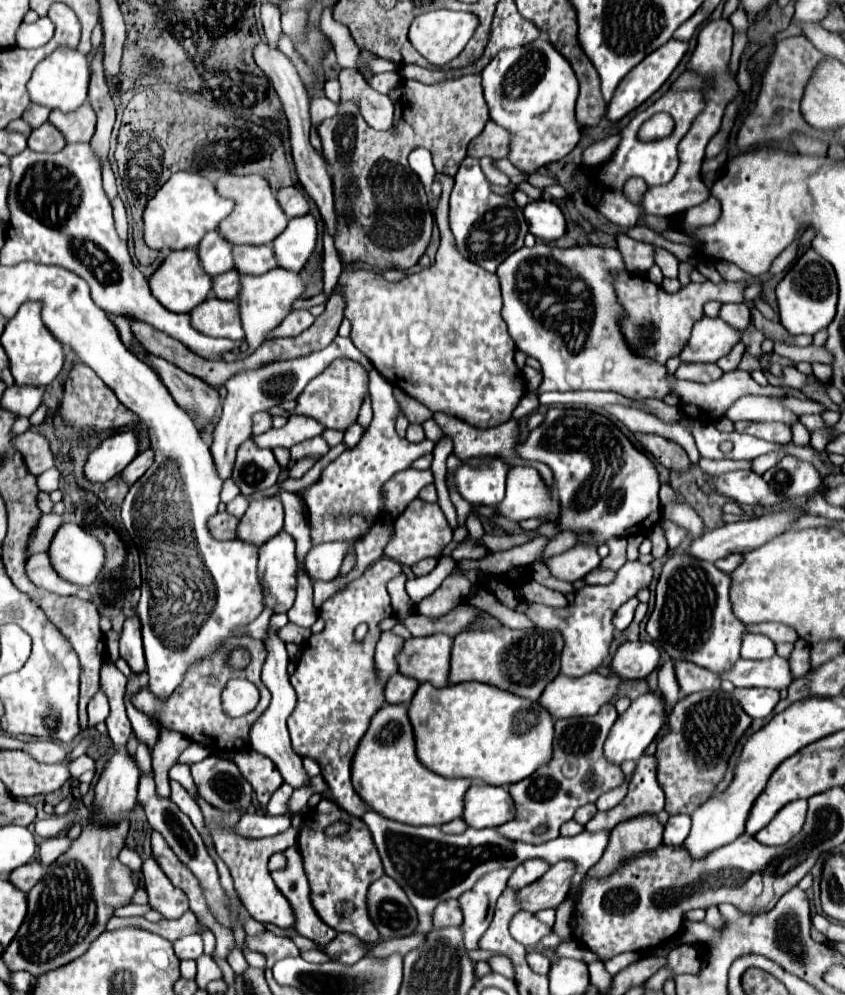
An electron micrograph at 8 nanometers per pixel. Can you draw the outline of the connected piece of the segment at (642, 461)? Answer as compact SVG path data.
M550 408L546 420L536 430L530 432L524 444L518 444L518 452L524 460L538 460L552 468L556 478L558 498L562 502L558 530L578 532L580 536L578 546L574 546L564 554L552 556L546 564L552 576L560 580L576 582L582 580L588 572L592 572L598 566L596 548L604 544L608 538L644 534L654 524L660 522L660 502L658 502L660 480L654 462L650 462L650 458L644 452L634 448L634 444L620 432L620 428L612 420L608 420L598 412L586 408Z

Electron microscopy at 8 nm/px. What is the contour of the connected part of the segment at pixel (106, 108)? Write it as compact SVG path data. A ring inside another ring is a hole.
M102 46L94 50L94 58L90 62L90 90L88 90L88 102L92 104L98 124L96 124L96 134L92 136L92 148L96 150L96 158L100 158L100 166L108 158L108 142L110 142L110 132L116 120L116 110L114 102L108 92L108 84L104 78L104 68L102 68Z

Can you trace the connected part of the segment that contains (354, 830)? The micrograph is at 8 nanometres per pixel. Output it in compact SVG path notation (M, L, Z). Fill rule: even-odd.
M320 800L316 808L308 810L304 816L304 828L298 832L298 848L304 860L304 872L310 882L310 902L316 910L316 914L336 932L350 932L356 934L360 940L374 944L378 942L378 930L372 926L372 920L368 916L368 906L366 906L366 894L368 886L384 874L384 868L380 866L380 856L376 854L376 846L372 846L372 836L368 834L368 826L356 816L350 816L342 808L334 806L330 800ZM334 822L348 822L348 832L344 836L326 836L326 828Z

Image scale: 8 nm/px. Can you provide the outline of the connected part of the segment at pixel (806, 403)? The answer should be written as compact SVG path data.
M786 396L782 398L782 404L792 410L796 416L800 414L822 414L826 408L818 402L812 402L812 400L800 400L800 398L794 398L794 396Z

